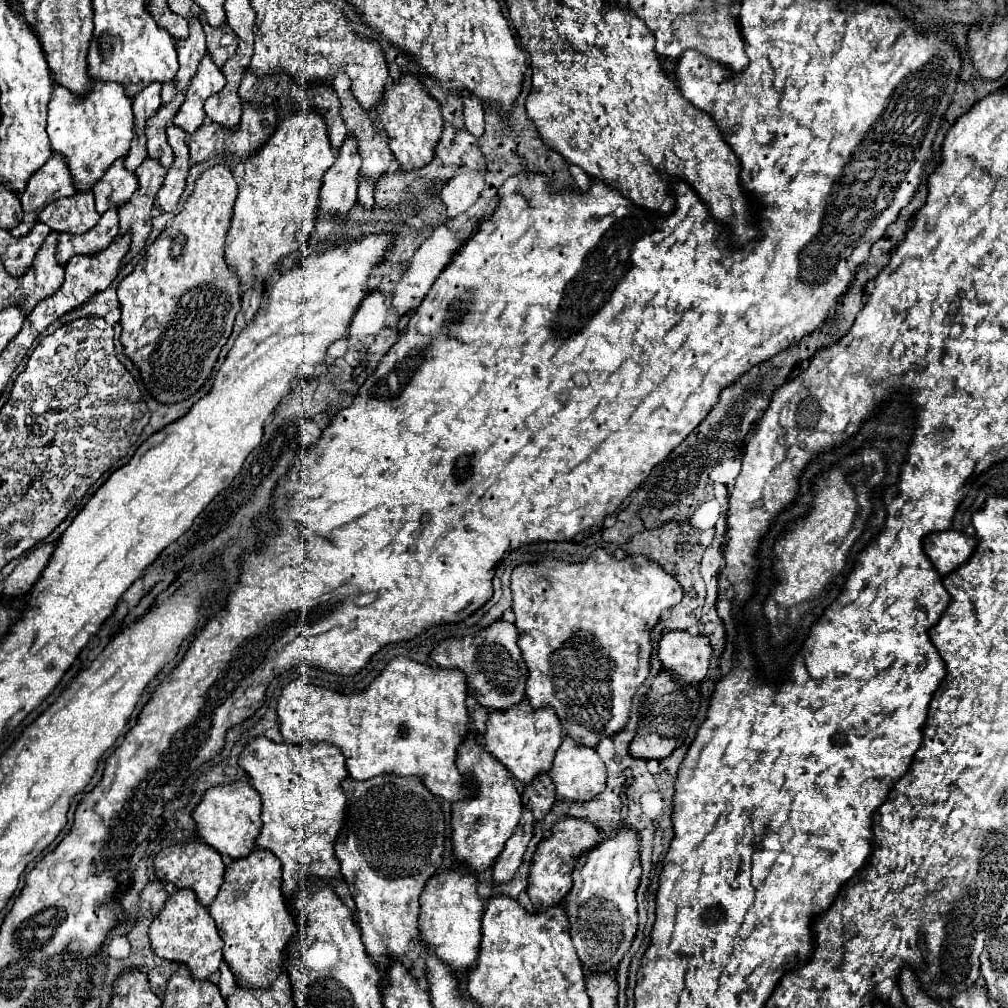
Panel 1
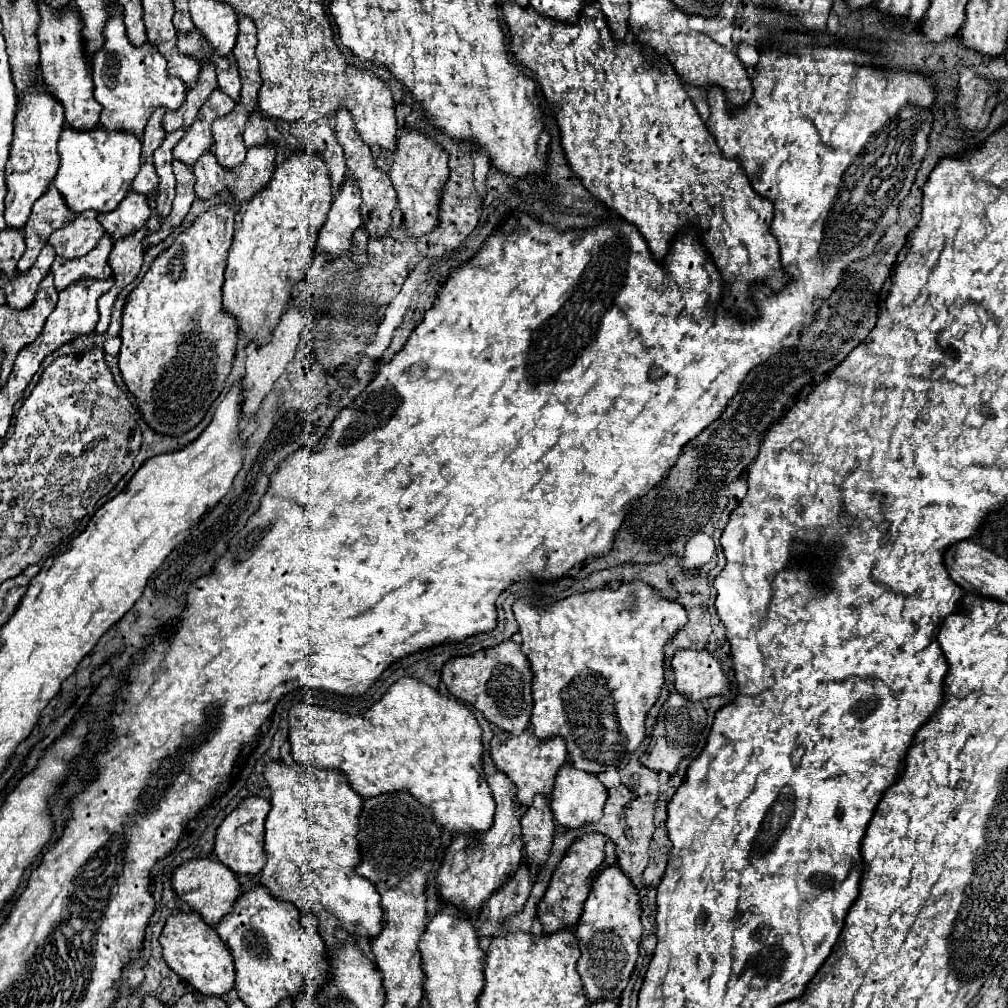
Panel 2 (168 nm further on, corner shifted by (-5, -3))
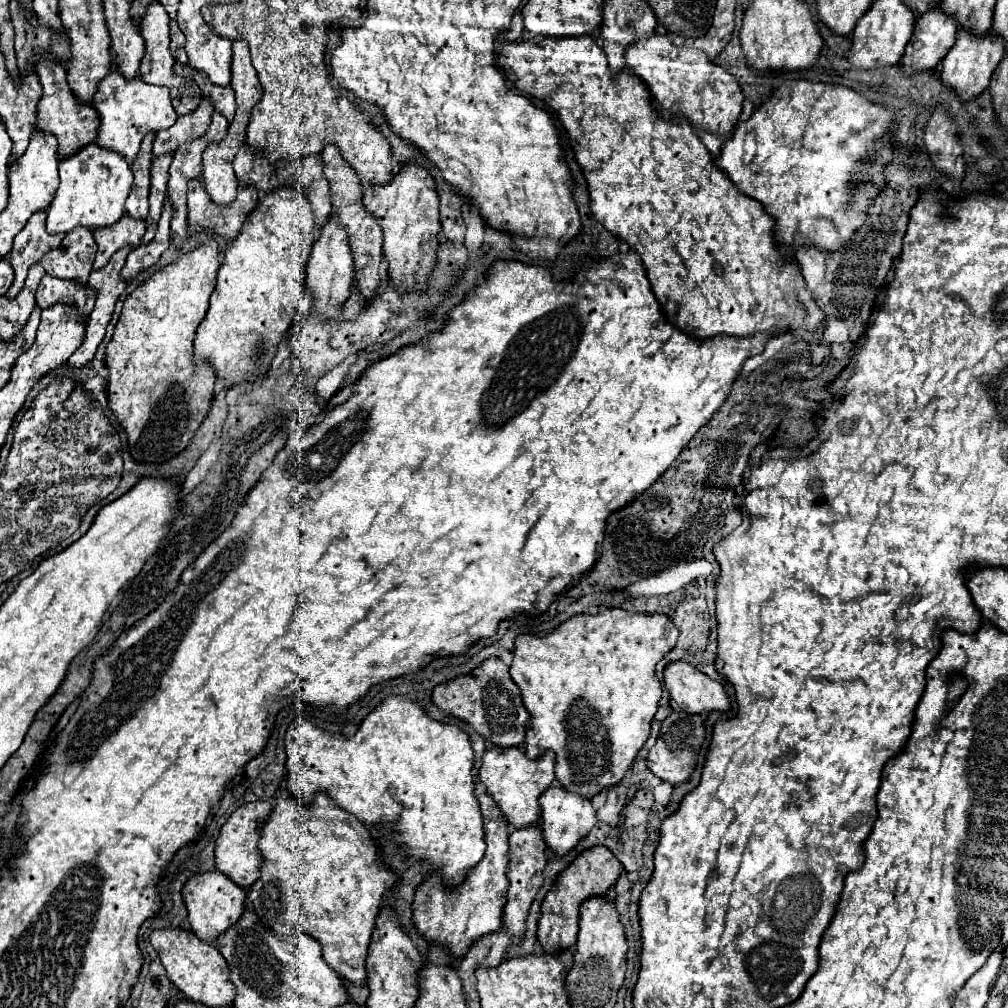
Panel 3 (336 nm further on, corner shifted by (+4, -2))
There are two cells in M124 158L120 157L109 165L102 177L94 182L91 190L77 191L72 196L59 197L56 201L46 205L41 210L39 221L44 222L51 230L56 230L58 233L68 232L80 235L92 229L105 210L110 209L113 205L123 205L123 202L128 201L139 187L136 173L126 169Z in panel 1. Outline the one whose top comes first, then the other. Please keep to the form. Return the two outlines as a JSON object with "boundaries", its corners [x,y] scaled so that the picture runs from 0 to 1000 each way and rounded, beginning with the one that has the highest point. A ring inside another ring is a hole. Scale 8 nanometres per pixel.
{"boundaries":[[[[119,156],[108,164],[90,187],[95,209],[99,212],[112,203],[122,203],[122,200],[127,199],[138,186],[135,172],[125,168],[123,157]]],[[[91,188],[76,189],[71,194],[59,195],[41,208],[39,219],[58,231],[79,233],[91,227],[100,212],[95,209]]]]}

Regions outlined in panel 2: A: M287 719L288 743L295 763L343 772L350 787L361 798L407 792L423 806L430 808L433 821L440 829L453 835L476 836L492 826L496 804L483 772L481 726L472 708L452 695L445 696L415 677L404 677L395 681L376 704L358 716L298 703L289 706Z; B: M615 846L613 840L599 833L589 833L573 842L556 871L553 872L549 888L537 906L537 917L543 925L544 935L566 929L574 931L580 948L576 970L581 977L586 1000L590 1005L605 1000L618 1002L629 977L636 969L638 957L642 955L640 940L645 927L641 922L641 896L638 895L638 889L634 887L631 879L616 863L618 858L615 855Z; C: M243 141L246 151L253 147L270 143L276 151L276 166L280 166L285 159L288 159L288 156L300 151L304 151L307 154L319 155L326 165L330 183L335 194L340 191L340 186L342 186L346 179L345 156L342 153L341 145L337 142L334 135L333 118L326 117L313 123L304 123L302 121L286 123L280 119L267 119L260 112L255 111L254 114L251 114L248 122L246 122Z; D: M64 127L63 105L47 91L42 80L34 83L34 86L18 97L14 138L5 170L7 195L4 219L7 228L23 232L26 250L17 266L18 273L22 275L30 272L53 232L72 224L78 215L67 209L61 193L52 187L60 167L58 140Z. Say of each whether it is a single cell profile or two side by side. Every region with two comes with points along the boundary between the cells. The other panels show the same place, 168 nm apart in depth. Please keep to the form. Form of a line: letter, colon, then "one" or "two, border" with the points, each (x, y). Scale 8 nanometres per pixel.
A: one
B: two, border (616, 863), (605, 867), (592, 879), (590, 890), (583, 902), (582, 911), (574, 930)
C: one
D: two, border (51, 187), (33, 204), (27, 222), (22, 229)

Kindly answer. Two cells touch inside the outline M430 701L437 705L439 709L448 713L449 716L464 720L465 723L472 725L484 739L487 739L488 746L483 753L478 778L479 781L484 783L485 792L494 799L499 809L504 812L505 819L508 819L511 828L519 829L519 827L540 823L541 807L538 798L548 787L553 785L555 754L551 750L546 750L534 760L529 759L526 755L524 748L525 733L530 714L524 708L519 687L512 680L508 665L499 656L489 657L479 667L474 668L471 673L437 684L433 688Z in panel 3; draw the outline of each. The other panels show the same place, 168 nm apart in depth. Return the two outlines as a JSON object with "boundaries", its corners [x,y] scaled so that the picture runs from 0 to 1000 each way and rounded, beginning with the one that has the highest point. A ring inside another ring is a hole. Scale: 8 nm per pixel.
{"boundaries":[[[[495,651],[481,654],[467,668],[434,679],[427,695],[445,710],[468,719],[484,738],[495,742],[520,741],[526,708],[520,702],[515,682],[508,675],[504,660]]],[[[484,738],[478,751],[478,759],[474,767],[475,775],[480,777],[481,786],[490,793],[496,804],[500,806],[501,813],[508,822],[523,820],[523,818],[532,818],[537,813],[537,801],[534,797],[536,789],[549,779],[551,773],[551,748],[547,744],[542,744],[532,753],[527,754],[522,749],[520,741],[501,741],[495,742],[489,738]]]]}

